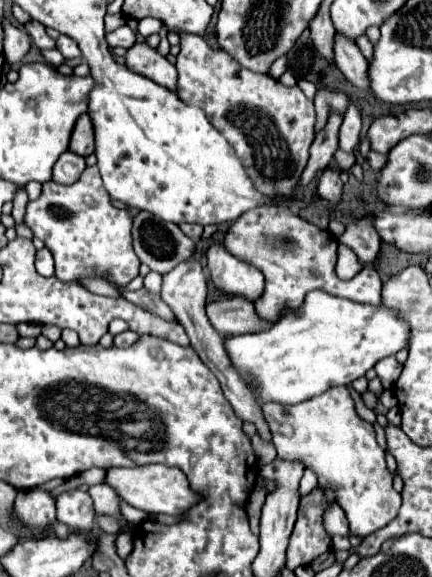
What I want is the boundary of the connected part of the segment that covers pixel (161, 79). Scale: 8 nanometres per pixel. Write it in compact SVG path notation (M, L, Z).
M137 42L133 48L129 48L125 64L131 72L141 74L141 76L153 80L155 84L169 88L173 92L177 90L177 70L175 70L175 66L147 44Z

